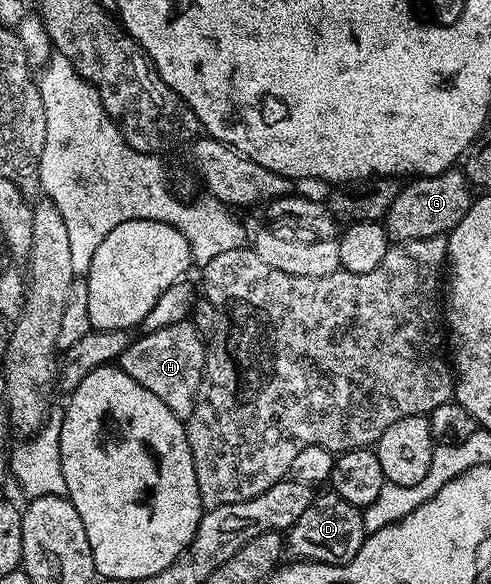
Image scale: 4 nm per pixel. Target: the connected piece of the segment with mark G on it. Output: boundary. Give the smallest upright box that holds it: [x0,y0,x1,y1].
[382,167,474,242]

